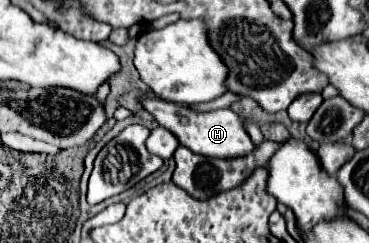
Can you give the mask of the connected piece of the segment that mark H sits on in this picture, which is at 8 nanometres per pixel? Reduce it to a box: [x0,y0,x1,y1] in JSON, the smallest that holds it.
[143,100,255,158]

